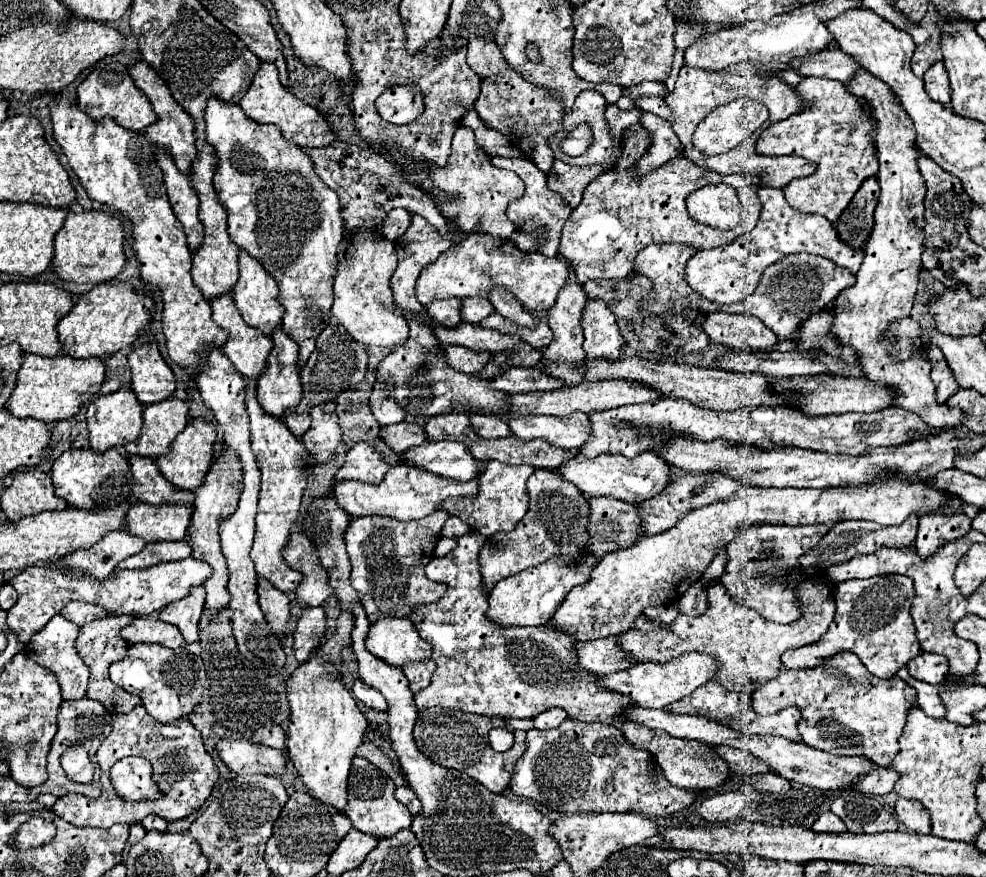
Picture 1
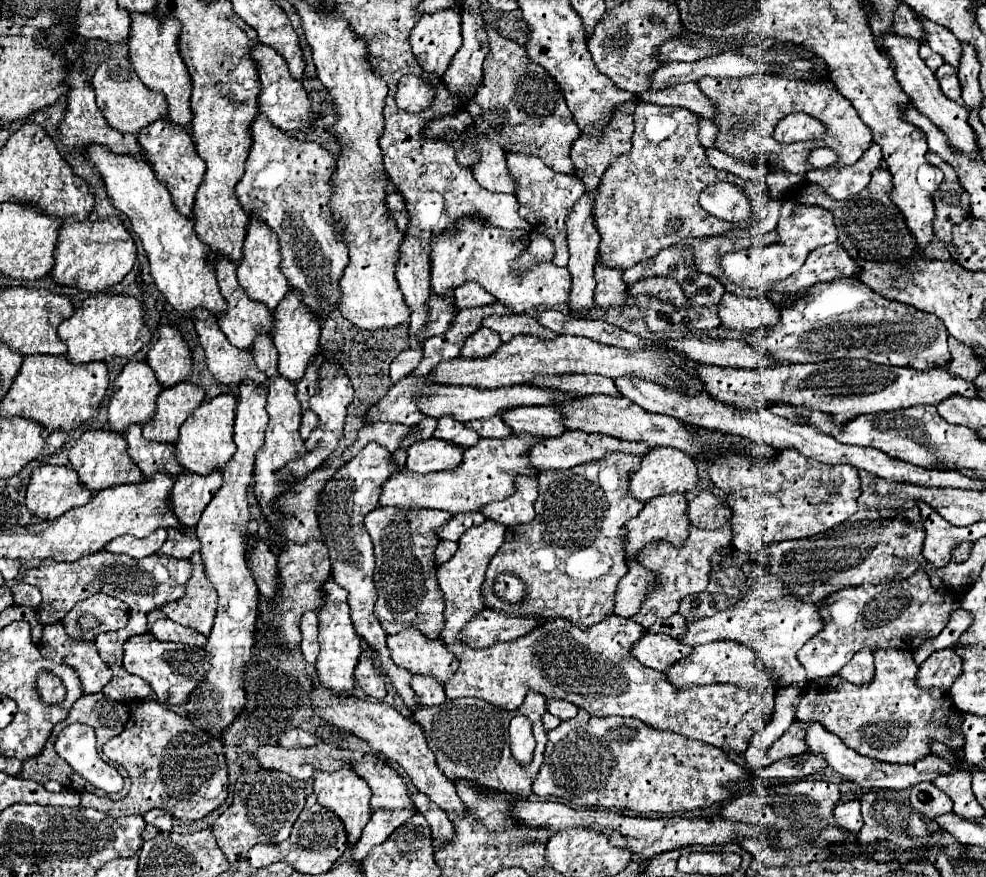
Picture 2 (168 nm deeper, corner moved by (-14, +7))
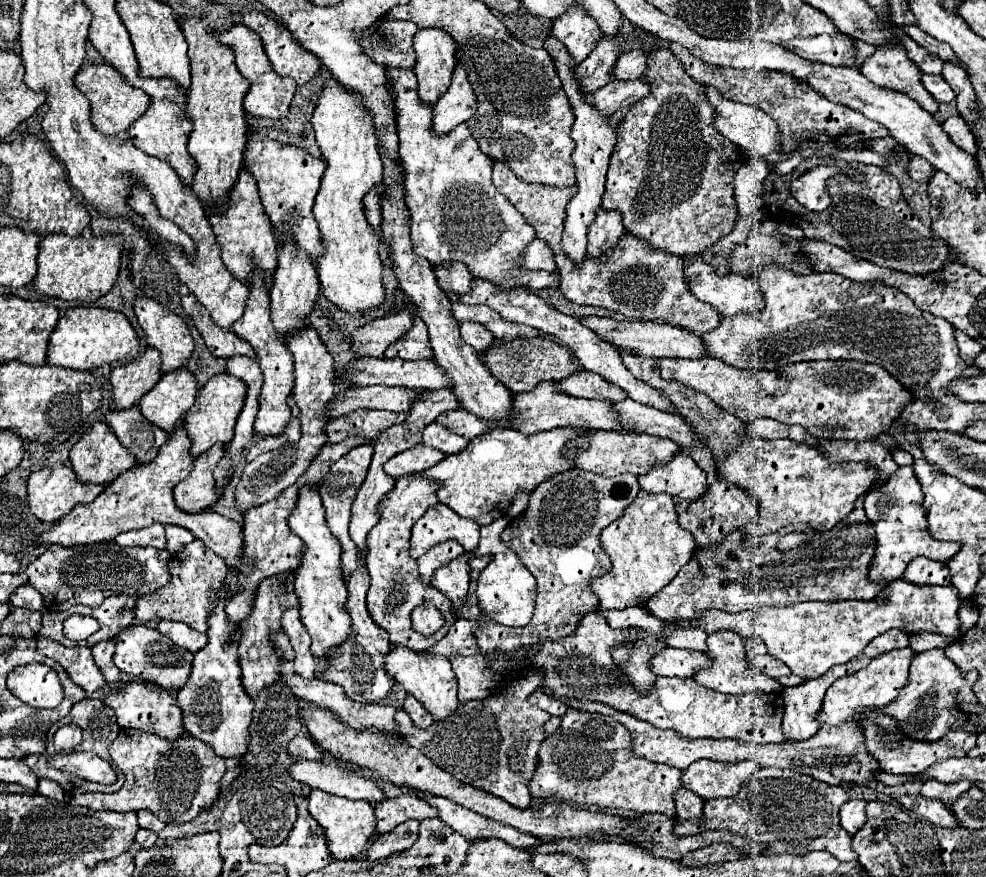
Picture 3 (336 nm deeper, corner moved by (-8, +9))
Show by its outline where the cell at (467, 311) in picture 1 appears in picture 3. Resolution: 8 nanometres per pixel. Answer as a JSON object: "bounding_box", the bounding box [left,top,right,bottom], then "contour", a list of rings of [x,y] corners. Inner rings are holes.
{"bounding_box":[436,263,472,293],"contour":[[[452,263],[452,265],[444,265],[444,267],[436,267],[436,279],[438,285],[446,291],[446,293],[470,293],[470,285],[472,285],[472,275],[468,273],[468,269],[462,263]]]}

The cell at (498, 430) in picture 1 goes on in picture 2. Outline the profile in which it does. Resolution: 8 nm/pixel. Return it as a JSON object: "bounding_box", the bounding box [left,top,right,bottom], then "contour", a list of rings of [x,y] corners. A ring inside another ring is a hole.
{"bounding_box":[464,415,510,437],"contour":[[[496,415],[490,419],[476,419],[476,421],[468,421],[464,423],[468,429],[474,429],[480,437],[506,437],[510,435],[510,427]]]}

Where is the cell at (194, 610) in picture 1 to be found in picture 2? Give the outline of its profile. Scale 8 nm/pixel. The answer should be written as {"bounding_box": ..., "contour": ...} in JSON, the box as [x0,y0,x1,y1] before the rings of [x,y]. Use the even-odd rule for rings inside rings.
{"bounding_box":[160,551,216,635],"contour":[[[194,551],[190,563],[192,563],[192,577],[186,583],[186,595],[178,601],[166,603],[166,607],[162,607],[160,611],[180,625],[192,627],[202,635],[210,635],[216,611],[214,587],[210,587],[210,581],[206,579],[200,561],[200,551]]]}

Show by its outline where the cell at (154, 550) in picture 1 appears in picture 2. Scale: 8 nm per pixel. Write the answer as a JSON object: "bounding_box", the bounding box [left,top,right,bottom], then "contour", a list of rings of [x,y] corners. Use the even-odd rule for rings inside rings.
{"bounding_box":[158,529,200,559],"contour":[[[168,529],[168,539],[158,553],[170,555],[174,559],[188,559],[198,549],[200,549],[200,543],[196,535],[186,535],[184,531],[178,531],[178,529]]]}

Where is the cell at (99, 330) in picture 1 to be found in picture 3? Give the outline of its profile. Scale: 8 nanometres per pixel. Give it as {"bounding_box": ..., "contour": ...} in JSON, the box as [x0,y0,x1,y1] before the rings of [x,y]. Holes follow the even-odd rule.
{"bounding_box":[48,307,140,371],"contour":[[[72,307],[58,319],[48,343],[48,363],[68,369],[92,371],[104,363],[130,363],[140,349],[138,335],[124,313],[100,307]]]}

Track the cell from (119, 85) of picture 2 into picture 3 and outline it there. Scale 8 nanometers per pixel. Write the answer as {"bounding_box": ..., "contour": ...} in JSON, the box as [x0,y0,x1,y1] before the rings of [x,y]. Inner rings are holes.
{"bounding_box":[74,65,150,135],"contour":[[[90,65],[90,67],[82,67],[76,73],[74,83],[90,99],[92,123],[104,135],[114,135],[114,133],[120,133],[120,131],[128,129],[138,117],[144,115],[144,111],[150,105],[150,97],[142,89],[130,87],[128,81],[124,79],[124,75],[118,69],[114,69],[112,65]]]}

